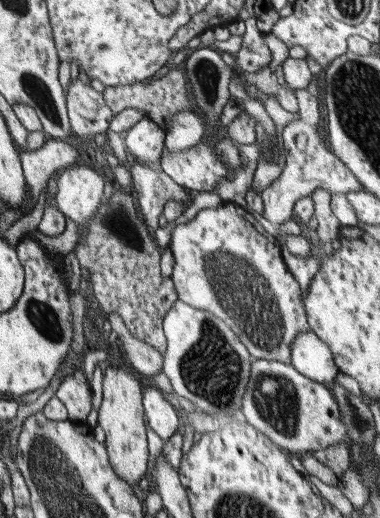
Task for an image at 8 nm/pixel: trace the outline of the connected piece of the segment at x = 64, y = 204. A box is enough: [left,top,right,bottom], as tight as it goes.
[58,165,104,225]

